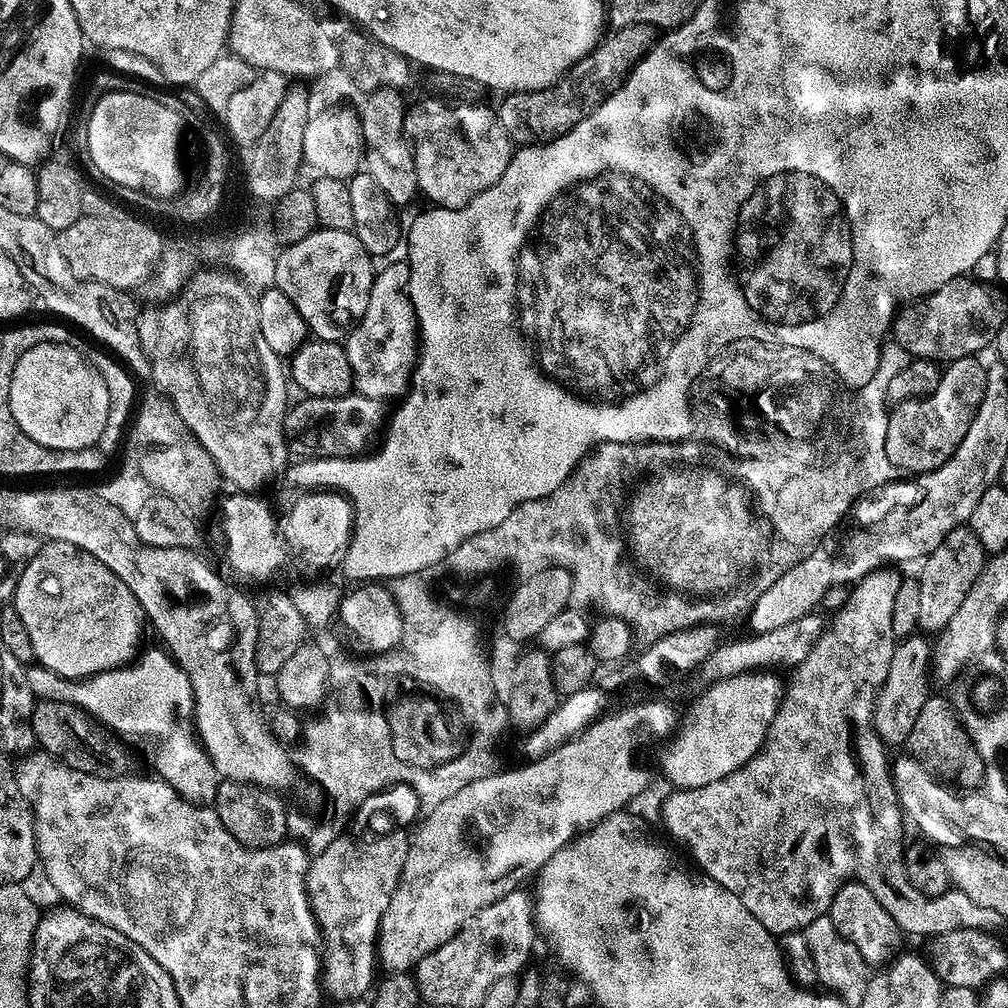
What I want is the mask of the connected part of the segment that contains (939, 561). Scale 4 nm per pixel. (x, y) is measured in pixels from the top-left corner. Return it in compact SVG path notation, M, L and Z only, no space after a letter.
M955 528L942 538L942 542L930 555L924 557L919 565L918 579L918 628L921 633L939 634L954 618L958 606L962 606L966 594L970 594L970 586L978 578L986 563L984 547L978 542L971 528Z

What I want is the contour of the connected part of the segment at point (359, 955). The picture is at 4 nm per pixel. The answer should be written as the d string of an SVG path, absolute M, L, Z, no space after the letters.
M392 830L389 836L380 836L377 840L368 840L365 844L359 844L356 840L343 840L337 838L326 847L322 853L313 855L308 868L308 877L306 878L306 886L308 887L308 901L312 904L312 912L316 915L316 920L320 924L320 939L322 941L322 988L325 993L328 992L333 996L336 1002L341 1000L359 1000L365 995L364 991L368 987L371 989L374 984L372 980L372 971L378 968L378 941L380 939L380 923L382 916L386 914L386 908L390 906L390 898L394 894L394 890L400 881L402 874L402 866L408 857L408 849L410 844L404 836L401 836L398 830Z

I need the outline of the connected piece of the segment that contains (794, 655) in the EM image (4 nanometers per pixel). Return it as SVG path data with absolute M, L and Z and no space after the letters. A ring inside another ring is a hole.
M816 614L803 616L769 632L749 635L749 640L740 640L737 644L721 643L713 649L702 665L706 681L729 680L731 676L742 676L747 672L780 670L783 664L795 666L802 663L806 654L810 654L810 650L816 645L817 638L826 630L826 624L823 624L818 617Z

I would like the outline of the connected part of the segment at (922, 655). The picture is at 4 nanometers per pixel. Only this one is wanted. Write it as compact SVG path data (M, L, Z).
M913 634L901 639L892 649L890 670L886 670L886 678L876 689L876 701L872 710L872 729L885 746L892 744L907 745L910 734L914 730L914 722L922 711L922 706L930 699L930 661L934 651L925 637Z

